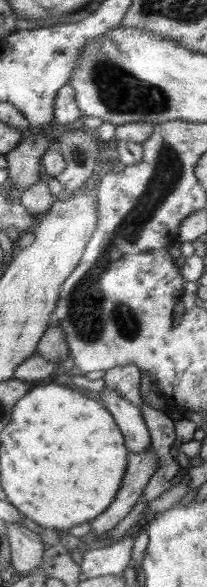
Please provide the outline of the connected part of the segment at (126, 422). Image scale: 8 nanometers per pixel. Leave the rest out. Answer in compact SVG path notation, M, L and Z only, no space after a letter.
M103 389L99 391L99 401L109 409L113 415L119 431L125 437L125 447L129 453L145 453L152 447L151 436L141 410L123 397L119 397L115 391Z

